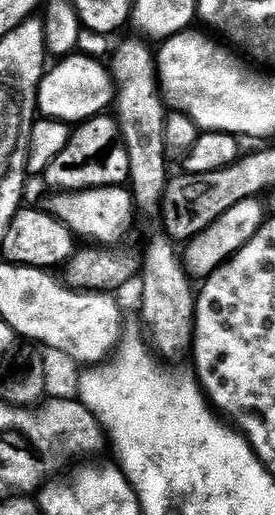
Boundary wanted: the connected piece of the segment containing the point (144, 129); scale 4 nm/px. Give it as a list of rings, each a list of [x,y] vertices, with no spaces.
[[[137,40],[120,42],[114,58],[108,61],[108,72],[116,82],[116,96],[112,101],[112,109],[116,114],[118,130],[122,133],[122,142],[126,144],[128,151],[130,164],[128,188],[137,212],[141,216],[143,213],[146,217],[157,218],[162,212],[162,200],[166,194],[168,180],[165,143],[168,109],[160,92],[155,50],[153,48],[150,50],[145,40]]]

